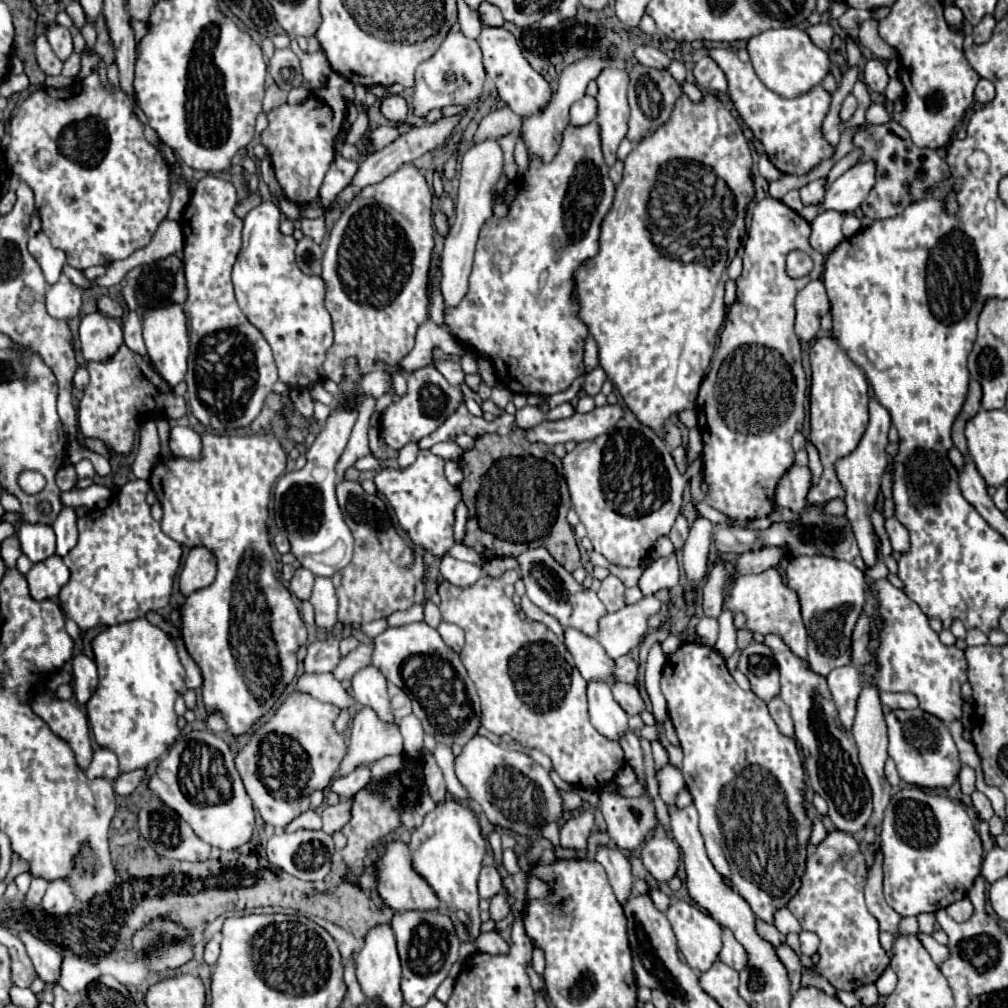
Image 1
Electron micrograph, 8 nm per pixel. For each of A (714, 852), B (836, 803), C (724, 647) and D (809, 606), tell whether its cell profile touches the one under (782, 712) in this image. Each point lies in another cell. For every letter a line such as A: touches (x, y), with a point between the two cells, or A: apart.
A: touches (776, 724)
B: touches (789, 713)
C: apart
D: apart

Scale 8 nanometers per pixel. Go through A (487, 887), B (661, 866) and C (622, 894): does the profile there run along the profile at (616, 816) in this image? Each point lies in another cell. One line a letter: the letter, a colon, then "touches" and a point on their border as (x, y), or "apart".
A: apart
B: touches (647, 838)
C: touches (617, 847)

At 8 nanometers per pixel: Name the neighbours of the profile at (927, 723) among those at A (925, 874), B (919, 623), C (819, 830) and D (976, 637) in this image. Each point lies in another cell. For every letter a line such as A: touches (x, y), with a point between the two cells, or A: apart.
A: touches (922, 787)
B: touches (932, 714)
C: apart
D: apart

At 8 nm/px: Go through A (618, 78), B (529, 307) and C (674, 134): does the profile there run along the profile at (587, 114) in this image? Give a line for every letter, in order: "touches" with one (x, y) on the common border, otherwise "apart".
A: touches (596, 108)
B: touches (581, 125)
C: apart

